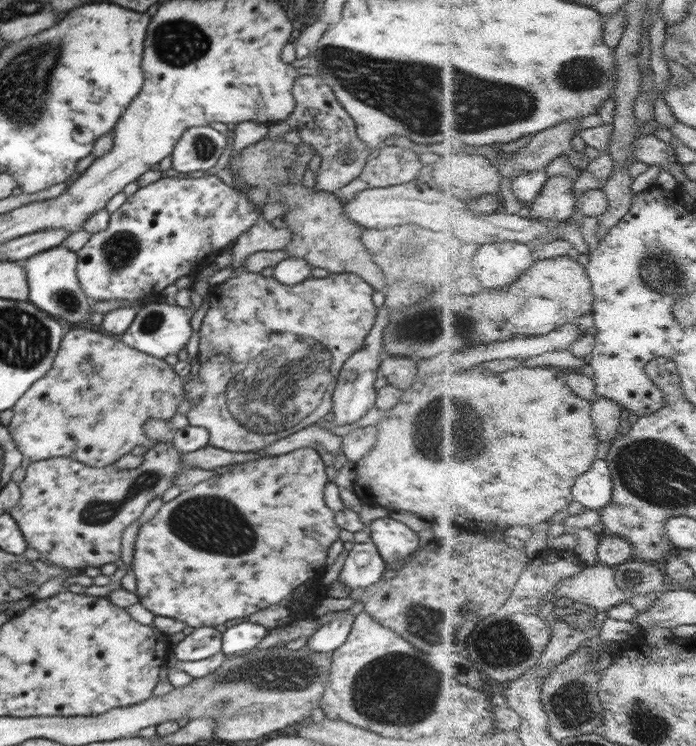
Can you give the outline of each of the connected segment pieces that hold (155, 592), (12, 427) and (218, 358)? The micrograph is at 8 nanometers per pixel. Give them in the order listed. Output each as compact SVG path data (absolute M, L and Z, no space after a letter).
M299 448L286 454L241 462L230 465L230 467L232 470L228 473L183 488L176 498L164 503L152 519L140 525L136 536L136 546L134 546L134 560L132 560L136 577L136 595L139 603L155 616L175 618L195 629L201 626L221 626L228 620L247 617L279 604L280 601L287 599L289 594L300 584L315 580L318 570L326 568L329 548L339 540L342 528L335 521L335 511L328 508L323 499L324 485L329 481L326 471L324 471L326 466L318 451L314 448Z
M74 328L62 338L53 367L11 408L13 417L7 429L22 456L31 462L60 456L102 468L130 454L136 446L151 449L153 443L145 435L144 423L150 419L169 421L191 391L164 359L129 347L119 337Z
M237 267L230 278L209 289L209 308L202 318L198 349L198 360L200 362L198 374L202 379L202 386L198 389L198 402L192 405L190 411L186 413L188 423L208 430L210 446L228 452L252 453L323 420L322 417L332 411L333 392L342 366L344 366L347 358L350 358L363 347L364 341L377 319L378 308L372 303L373 292L375 292L373 286L370 286L370 283L354 273L330 273L324 278L308 278L295 285L285 285L278 282L273 276L264 277L261 273L250 272L244 267Z

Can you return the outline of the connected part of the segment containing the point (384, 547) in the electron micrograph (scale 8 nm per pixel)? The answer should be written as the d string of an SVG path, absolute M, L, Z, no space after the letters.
M389 516L372 521L367 531L386 564L408 557L422 545L416 532Z

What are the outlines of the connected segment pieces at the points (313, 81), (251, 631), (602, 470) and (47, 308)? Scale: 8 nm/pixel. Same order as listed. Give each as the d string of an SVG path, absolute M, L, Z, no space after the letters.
M322 75L299 76L294 82L292 95L296 106L285 122L291 130L298 133L304 143L313 147L323 160L316 172L318 179L315 187L320 191L334 194L336 189L349 184L359 175L365 160L374 148L369 148L358 138L354 120L346 113L346 109L338 103L334 92Z
M241 622L224 630L221 640L221 652L226 656L242 656L252 652L269 631L265 626L250 622Z
M597 458L594 466L578 477L574 485L574 494L578 502L587 508L603 510L615 497L615 482L607 459Z
M58 245L37 252L34 256L30 255L21 262L28 279L30 298L28 301L53 318L74 323L87 320L92 305L90 298L81 289L77 277L77 257L76 252Z

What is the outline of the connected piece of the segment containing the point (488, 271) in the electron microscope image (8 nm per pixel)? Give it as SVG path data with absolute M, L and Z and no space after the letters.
M522 242L488 243L475 251L478 278L490 288L508 288L538 260L536 252Z

